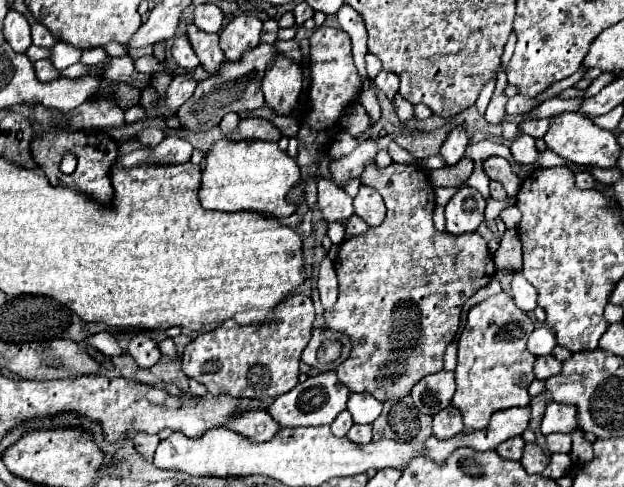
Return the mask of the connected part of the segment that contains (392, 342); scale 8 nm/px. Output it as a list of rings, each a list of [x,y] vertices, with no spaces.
[[[371,163],[369,167],[365,167],[365,175],[361,175],[361,181],[373,189],[377,189],[381,195],[383,195],[383,201],[387,205],[387,217],[385,221],[379,225],[379,227],[373,227],[369,229],[365,235],[361,237],[353,237],[353,239],[347,239],[341,243],[341,249],[339,249],[339,255],[337,255],[337,261],[335,261],[335,271],[337,271],[337,277],[339,277],[339,299],[335,303],[333,309],[325,311],[325,321],[327,321],[327,327],[331,331],[341,331],[345,333],[349,339],[351,339],[351,353],[349,357],[337,367],[337,377],[343,385],[347,385],[351,391],[357,391],[357,393],[371,393],[375,399],[379,401],[387,401],[387,399],[401,399],[405,395],[409,395],[409,391],[413,389],[413,385],[425,377],[425,375],[431,375],[431,373],[437,373],[443,369],[443,355],[445,355],[445,349],[447,345],[451,343],[457,327],[459,327],[459,317],[461,317],[461,309],[465,305],[465,301],[475,295],[481,287],[489,285],[493,275],[495,275],[495,265],[493,265],[493,255],[489,253],[487,249],[487,241],[477,233],[465,233],[465,235],[449,235],[449,233],[441,233],[433,227],[433,209],[435,209],[435,193],[433,193],[433,187],[427,179],[427,175],[423,171],[419,171],[417,165],[399,165],[399,163],[391,163],[387,169],[377,169],[375,163]]]

